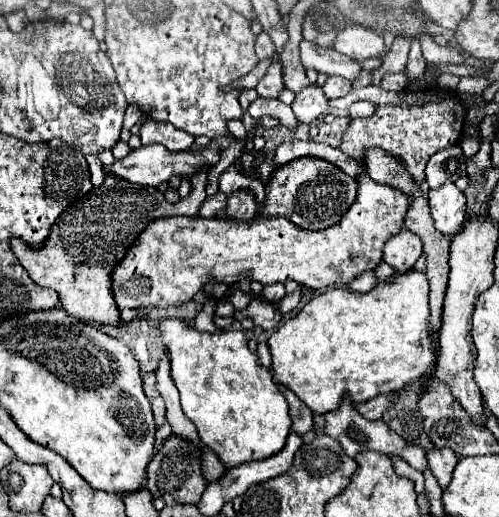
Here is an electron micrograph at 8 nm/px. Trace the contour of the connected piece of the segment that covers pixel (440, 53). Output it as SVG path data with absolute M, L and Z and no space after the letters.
M422 34L418 36L420 46L422 46L422 54L426 58L426 62L454 62L454 64L462 64L462 58L458 54L456 48L450 46L440 46L434 42L432 36Z

